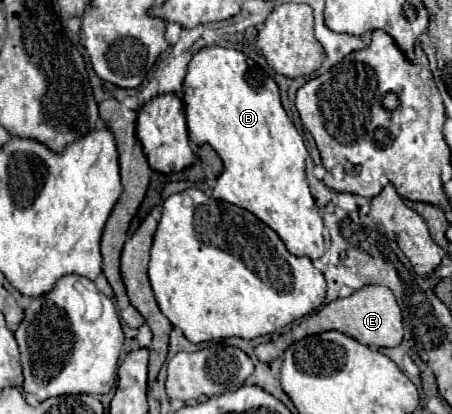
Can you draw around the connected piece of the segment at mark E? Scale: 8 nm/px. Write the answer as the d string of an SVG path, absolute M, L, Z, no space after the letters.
M365 286L347 298L333 300L333 302L321 306L313 314L299 320L297 326L291 326L291 330L281 334L279 338L255 346L255 354L259 360L269 362L269 360L279 358L285 352L285 348L291 346L293 342L297 342L305 336L311 336L311 334L327 332L327 330L339 330L339 332L355 338L357 342L363 342L373 348L393 348L393 346L399 346L403 340L403 316L401 316L401 308L399 308L393 292L387 286Z

